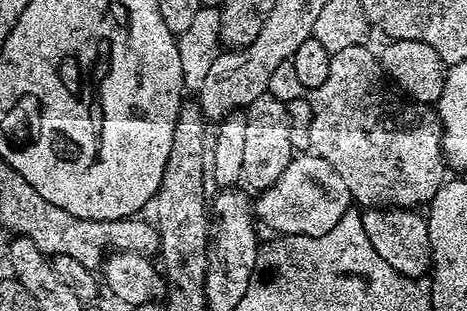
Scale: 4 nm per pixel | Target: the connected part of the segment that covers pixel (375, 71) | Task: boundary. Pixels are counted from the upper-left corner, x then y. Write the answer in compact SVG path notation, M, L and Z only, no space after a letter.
M358 43L334 52L329 61L329 77L310 92L309 98L313 109L313 125L309 129L311 151L333 165L337 177L345 181L348 196L354 202L356 199L360 208L419 209L430 204L433 196L443 189L449 164L443 154L443 126L438 110L414 102L393 89L384 74L380 56L371 52L367 45Z

